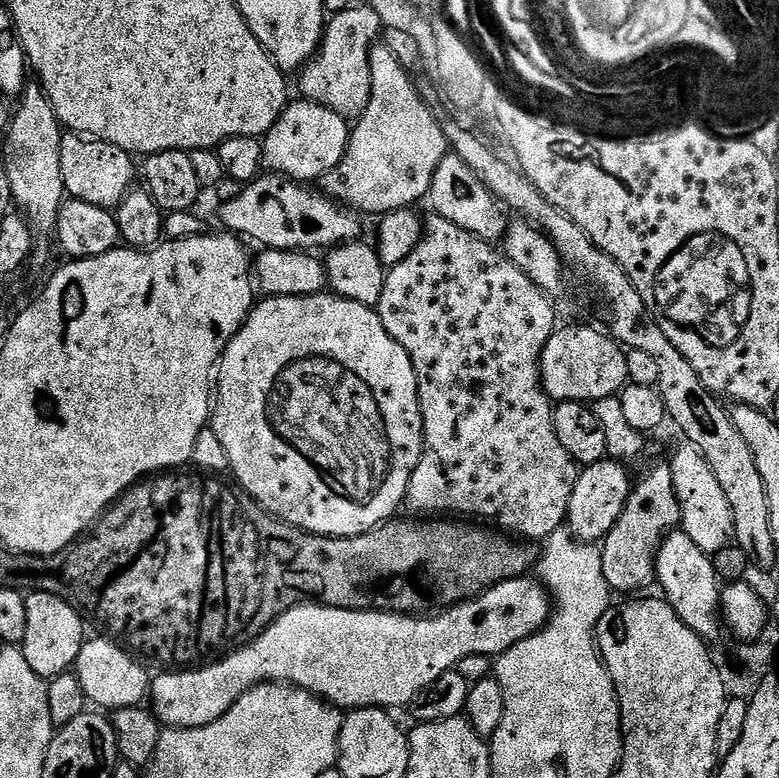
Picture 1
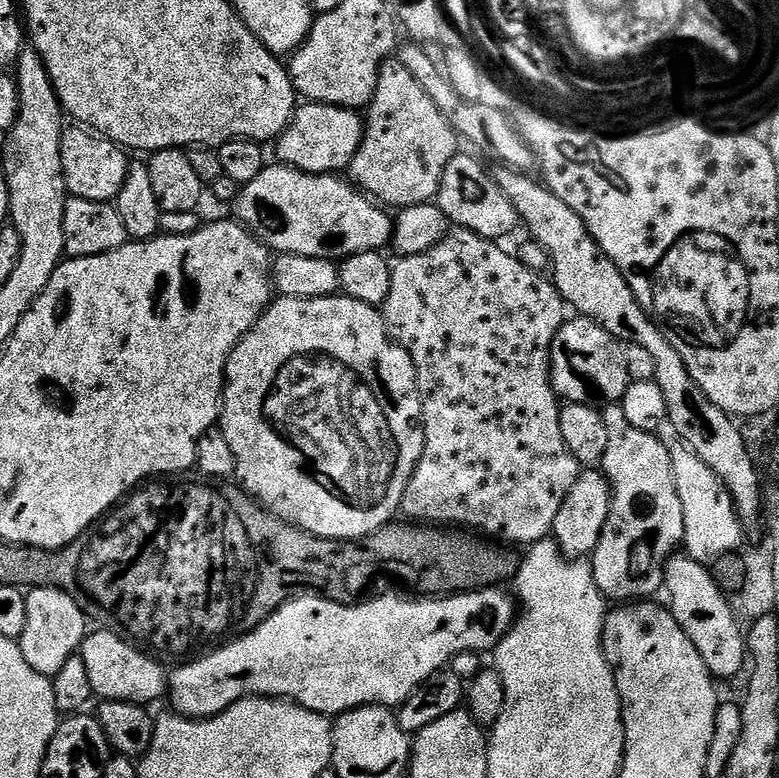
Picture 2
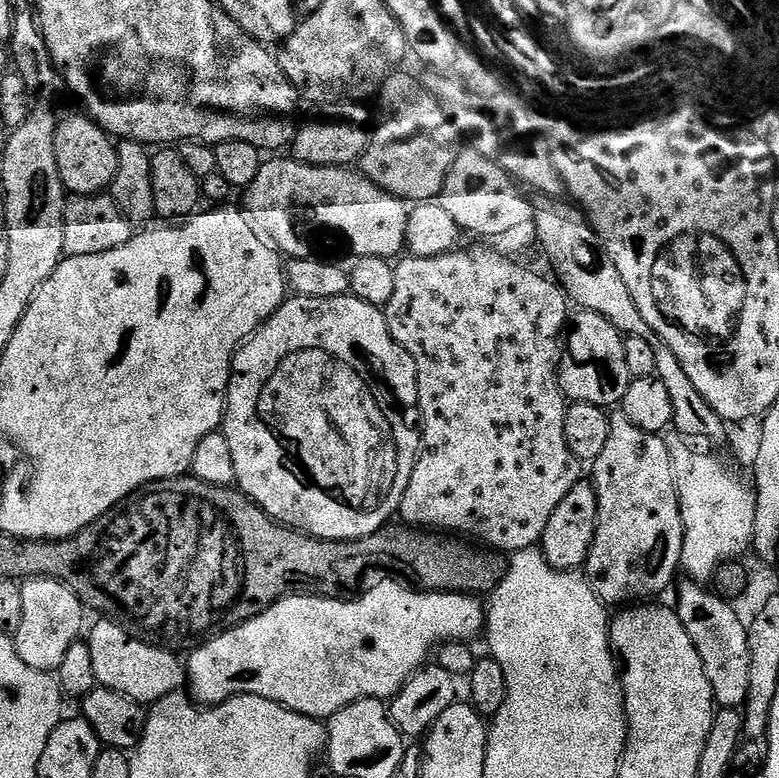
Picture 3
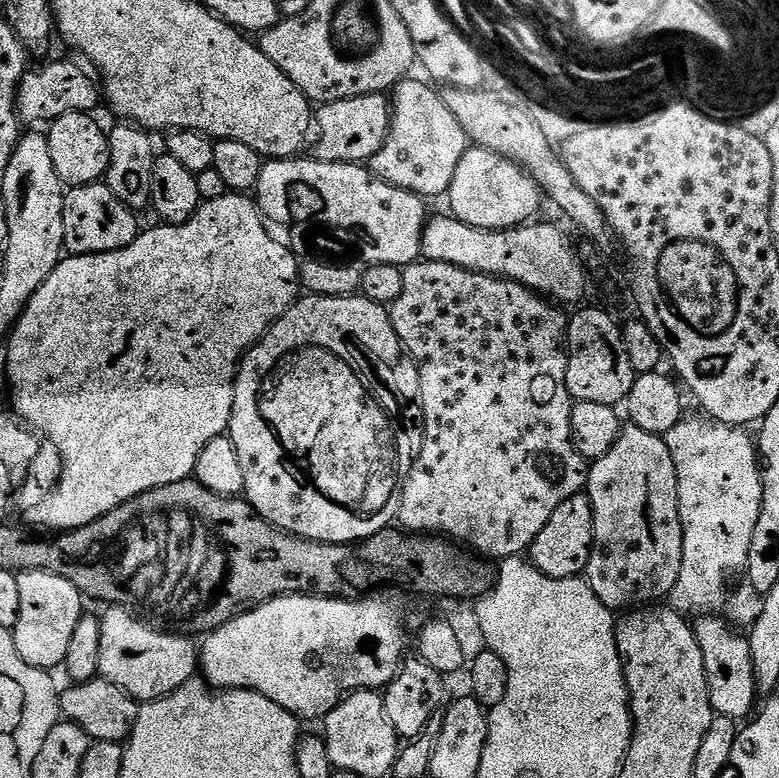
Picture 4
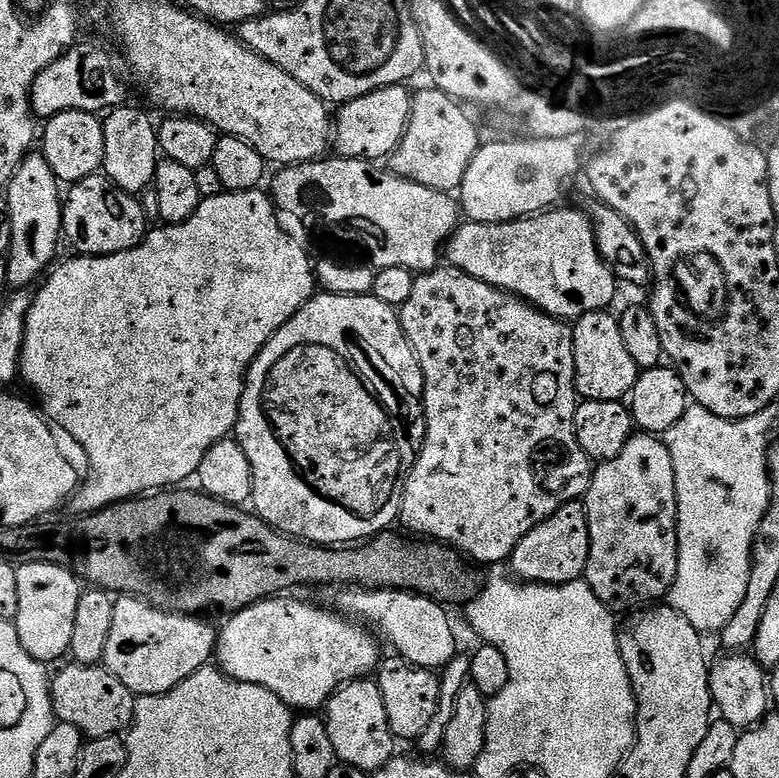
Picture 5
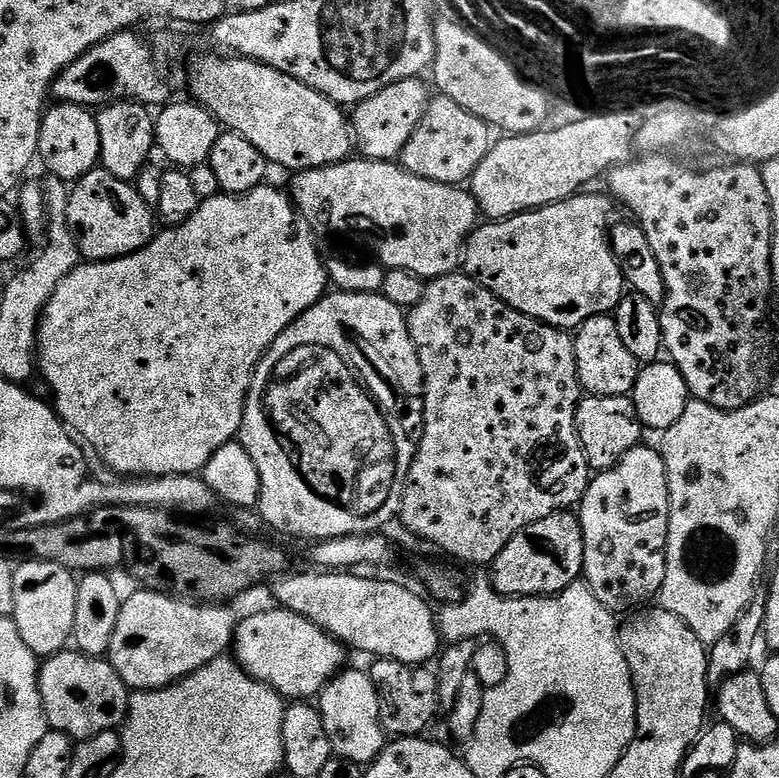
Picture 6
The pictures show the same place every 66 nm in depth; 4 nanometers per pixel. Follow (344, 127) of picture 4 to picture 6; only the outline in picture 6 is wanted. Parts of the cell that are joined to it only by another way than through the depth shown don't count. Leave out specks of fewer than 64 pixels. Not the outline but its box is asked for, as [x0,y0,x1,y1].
[350,80,430,161]

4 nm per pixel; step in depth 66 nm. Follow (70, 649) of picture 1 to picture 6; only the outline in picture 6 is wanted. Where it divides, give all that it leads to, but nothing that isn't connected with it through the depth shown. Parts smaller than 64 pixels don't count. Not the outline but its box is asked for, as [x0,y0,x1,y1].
[11,560,77,658]

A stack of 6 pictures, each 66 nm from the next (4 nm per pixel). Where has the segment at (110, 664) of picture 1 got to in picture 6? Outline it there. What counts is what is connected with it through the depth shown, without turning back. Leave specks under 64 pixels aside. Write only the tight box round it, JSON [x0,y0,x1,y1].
[106,590,237,692]

